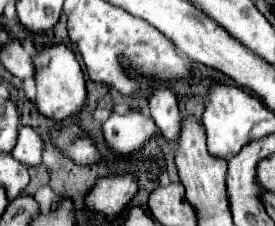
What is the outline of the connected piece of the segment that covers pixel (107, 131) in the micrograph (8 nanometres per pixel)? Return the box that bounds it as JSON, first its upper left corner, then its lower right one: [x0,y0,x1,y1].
[103,108,155,156]

